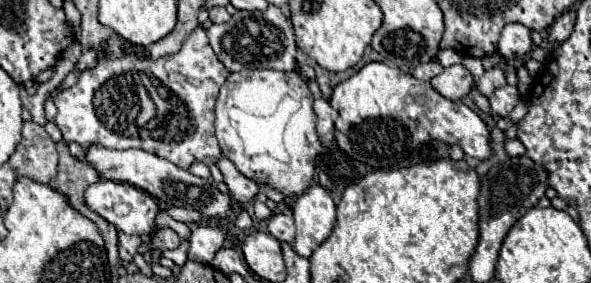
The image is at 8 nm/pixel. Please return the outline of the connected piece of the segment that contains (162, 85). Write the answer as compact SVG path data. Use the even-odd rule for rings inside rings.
M200 26L186 38L176 54L162 56L158 60L138 56L128 50L124 50L120 58L110 58L104 50L98 50L96 66L86 68L74 86L54 98L58 108L54 122L62 130L66 144L76 142L84 148L100 144L112 150L140 148L180 168L190 168L190 164L198 160L212 166L220 158L220 146L214 136L214 102L228 74L228 68L216 60L216 54L208 44L208 36Z

